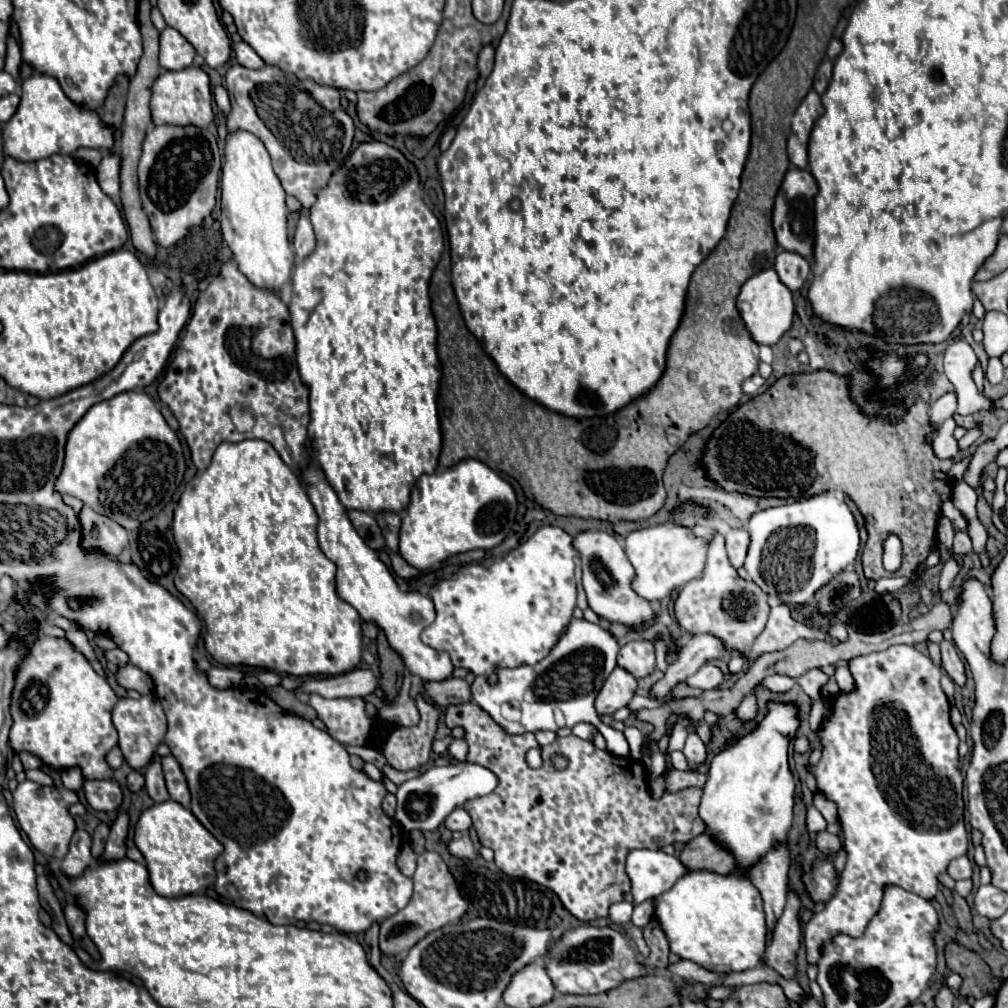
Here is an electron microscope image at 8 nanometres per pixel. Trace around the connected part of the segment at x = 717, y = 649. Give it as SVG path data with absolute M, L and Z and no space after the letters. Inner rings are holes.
M711 634L689 638L685 642L683 650L679 652L677 660L673 664L669 664L669 670L665 672L665 676L653 684L649 696L653 700L665 698L679 682L683 682L687 676L695 674L705 662L717 658L723 650L725 650L725 646L721 644L721 640L717 640Z

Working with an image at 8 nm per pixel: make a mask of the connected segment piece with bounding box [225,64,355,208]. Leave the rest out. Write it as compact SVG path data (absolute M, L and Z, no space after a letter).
M233 64L225 76L225 86L231 100L227 130L255 134L265 144L285 194L295 196L303 208L311 208L315 190L327 186L331 174L347 158L353 142L355 126L351 116L341 108L339 90L319 86L313 80L301 82L271 64L259 70Z

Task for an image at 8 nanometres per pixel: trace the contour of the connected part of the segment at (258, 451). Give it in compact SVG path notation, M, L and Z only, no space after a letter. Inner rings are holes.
M243 440L237 444L221 444L213 454L213 462L207 470L197 474L183 490L181 500L175 508L173 518L173 532L175 544L179 548L179 568L175 576L177 590L193 604L197 614L205 622L205 650L211 658L223 666L253 666L271 670L277 674L291 674L291 676L337 676L343 672L353 670L361 660L361 616L337 596L337 582L335 582L335 564L327 560L323 550L317 542L317 524L319 518L315 516L315 508L311 508L311 500L307 500L307 492L299 478L291 472L291 468L279 458L275 448L263 440Z

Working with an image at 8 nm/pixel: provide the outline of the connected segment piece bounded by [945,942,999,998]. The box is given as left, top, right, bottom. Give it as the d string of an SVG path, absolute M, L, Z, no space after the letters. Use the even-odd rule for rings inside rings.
M951 942L945 946L945 960L947 968L951 972L957 972L963 978L961 984L961 996L975 996L981 998L989 990L997 990L999 982L991 982L989 966L983 962L983 958L975 952L971 952L967 946Z

